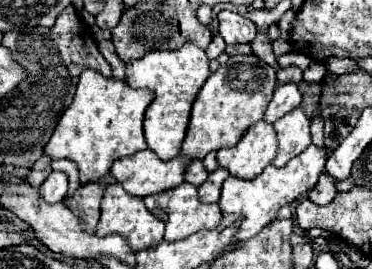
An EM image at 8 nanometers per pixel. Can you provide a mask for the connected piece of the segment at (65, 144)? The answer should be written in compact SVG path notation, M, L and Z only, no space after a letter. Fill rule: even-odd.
M94 69L84 71L72 105L60 117L46 145L46 155L50 155L52 160L72 159L78 165L81 184L102 179L116 159L146 149L142 119L152 99L154 93L148 89L134 89L112 77L106 79Z

